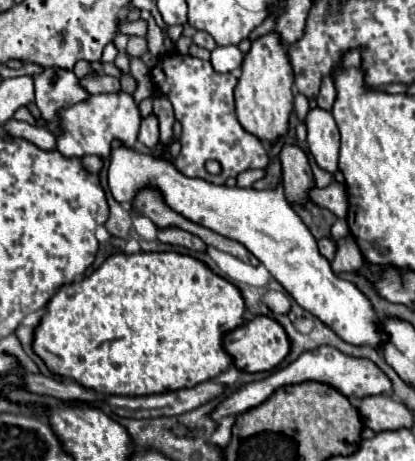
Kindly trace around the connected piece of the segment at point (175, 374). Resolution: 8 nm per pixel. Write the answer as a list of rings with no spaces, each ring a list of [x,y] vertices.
[[[177,252],[113,254],[91,276],[85,276],[81,282],[73,282],[73,284],[61,286],[59,292],[49,300],[47,308],[49,308],[49,312],[41,318],[41,324],[35,330],[33,350],[45,360],[45,364],[47,364],[47,368],[51,372],[55,372],[59,376],[65,376],[65,378],[71,378],[71,380],[79,382],[81,386],[95,390],[101,396],[103,394],[105,396],[149,396],[149,394],[163,394],[163,392],[173,392],[173,390],[181,390],[181,388],[191,388],[191,386],[197,386],[197,384],[201,384],[205,380],[211,380],[211,378],[219,376],[231,364],[235,364],[243,372],[269,372],[269,370],[277,368],[285,360],[285,356],[291,352],[291,342],[289,342],[283,326],[275,318],[257,316],[255,320],[245,324],[243,314],[245,314],[247,308],[245,308],[245,300],[243,300],[241,290],[235,284],[231,284],[227,278],[215,274],[201,260],[197,260],[193,256],[187,256],[187,254],[177,254]]]

